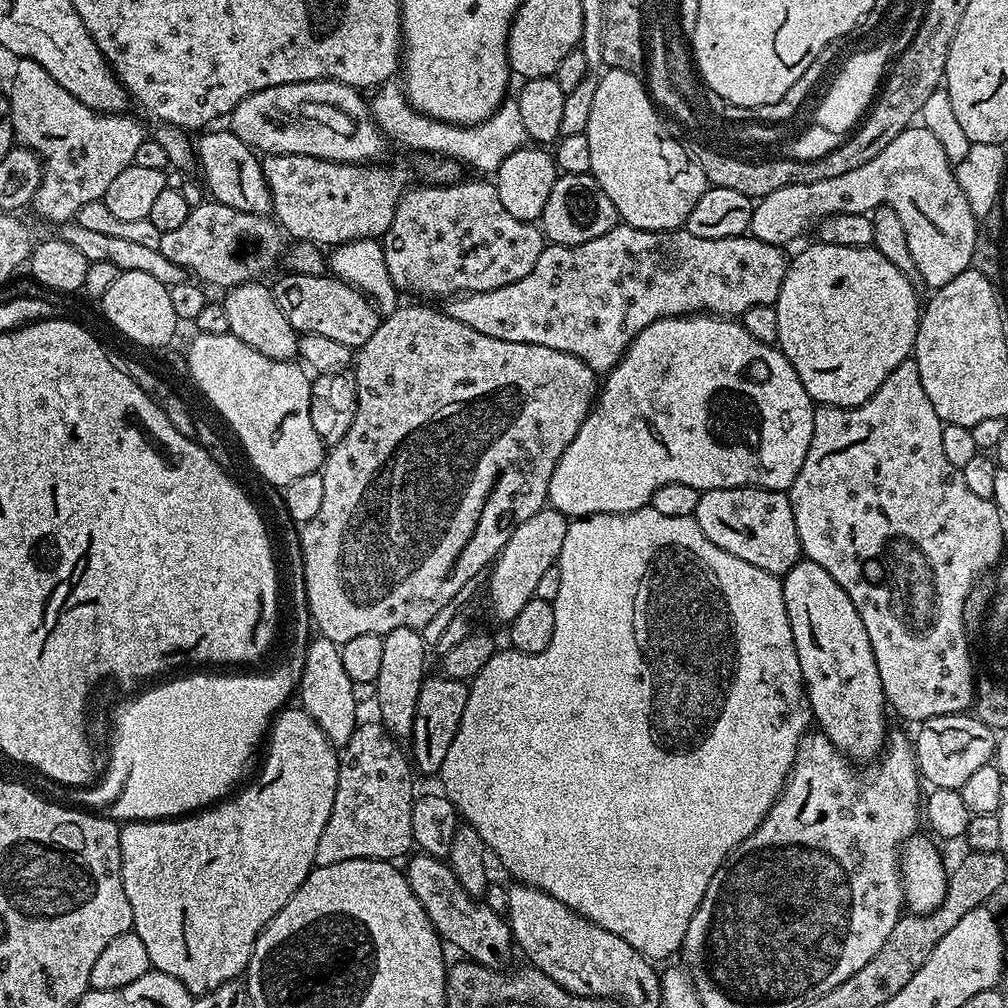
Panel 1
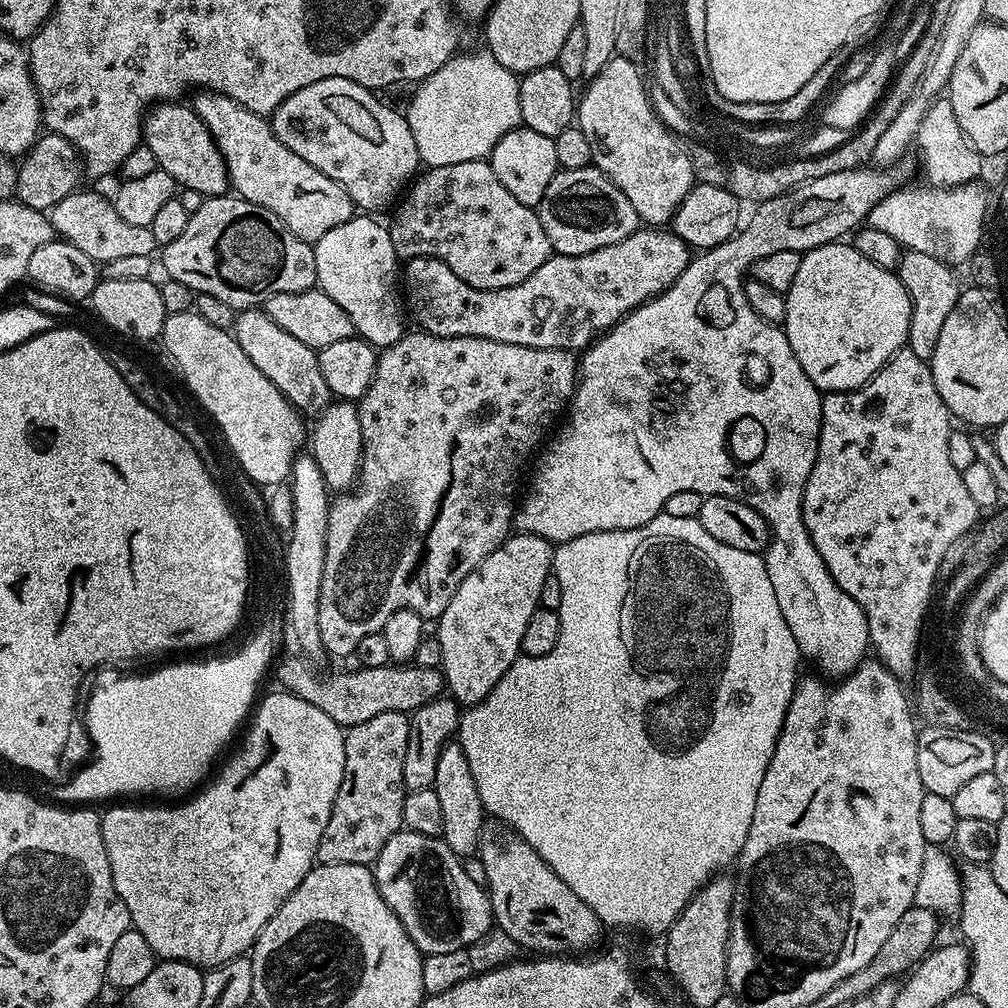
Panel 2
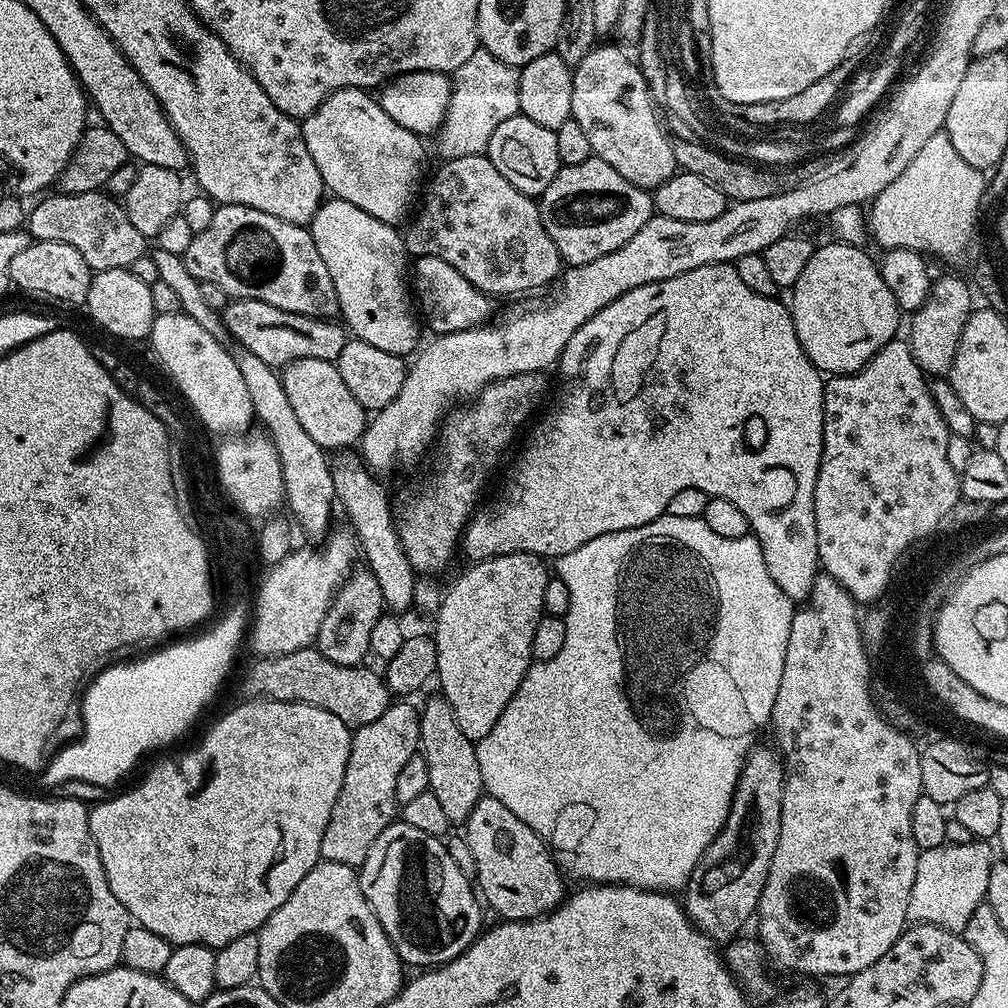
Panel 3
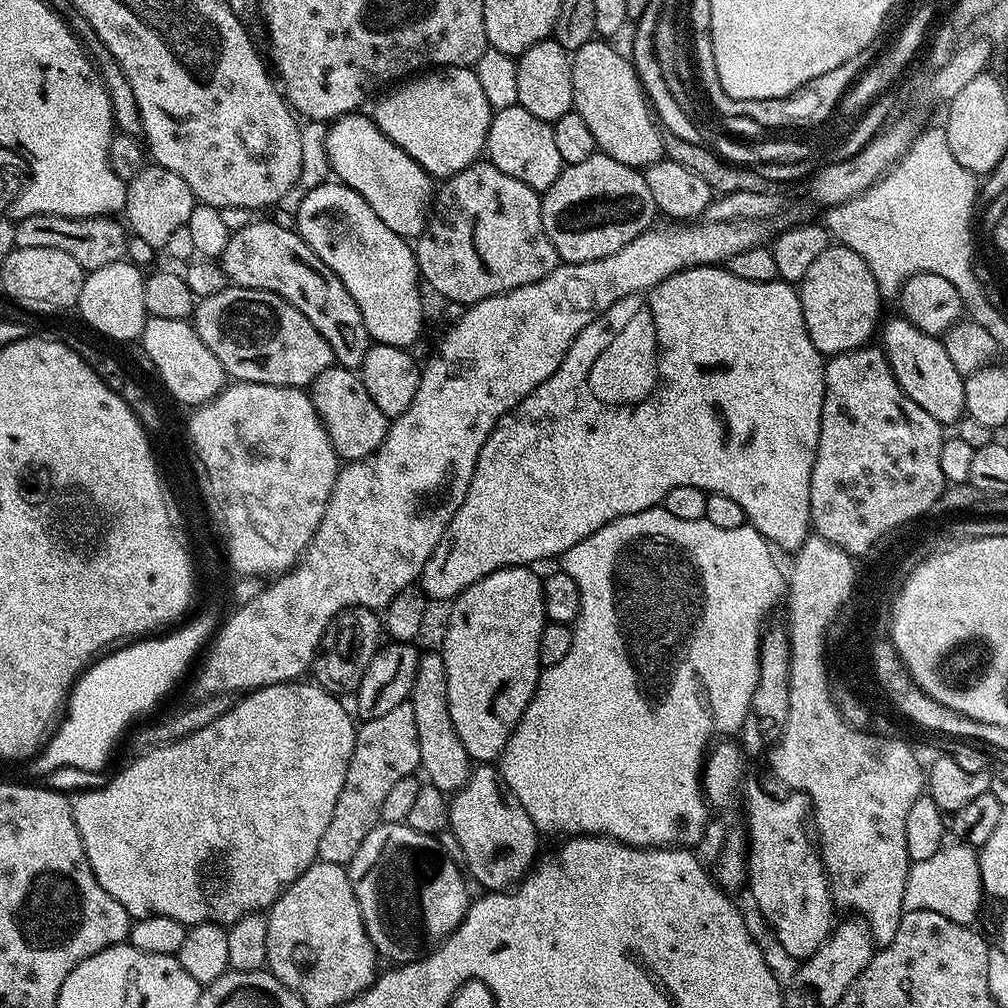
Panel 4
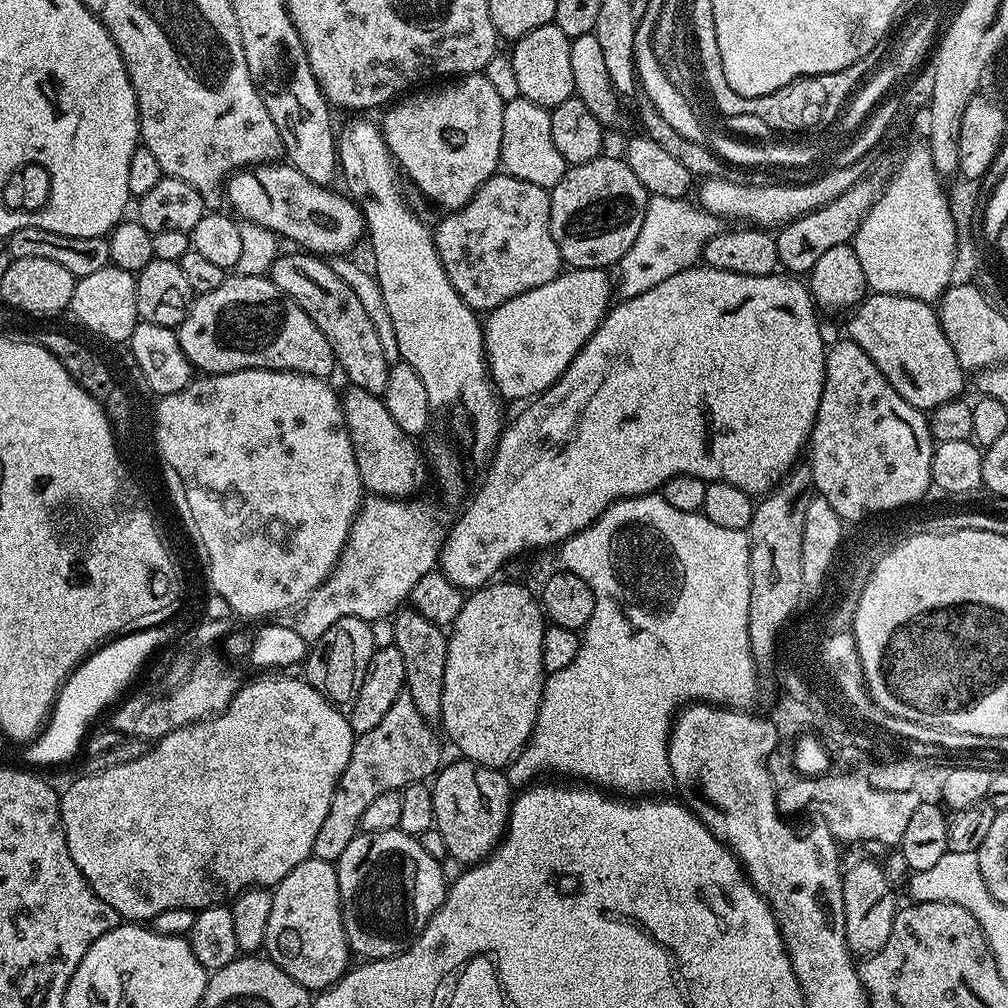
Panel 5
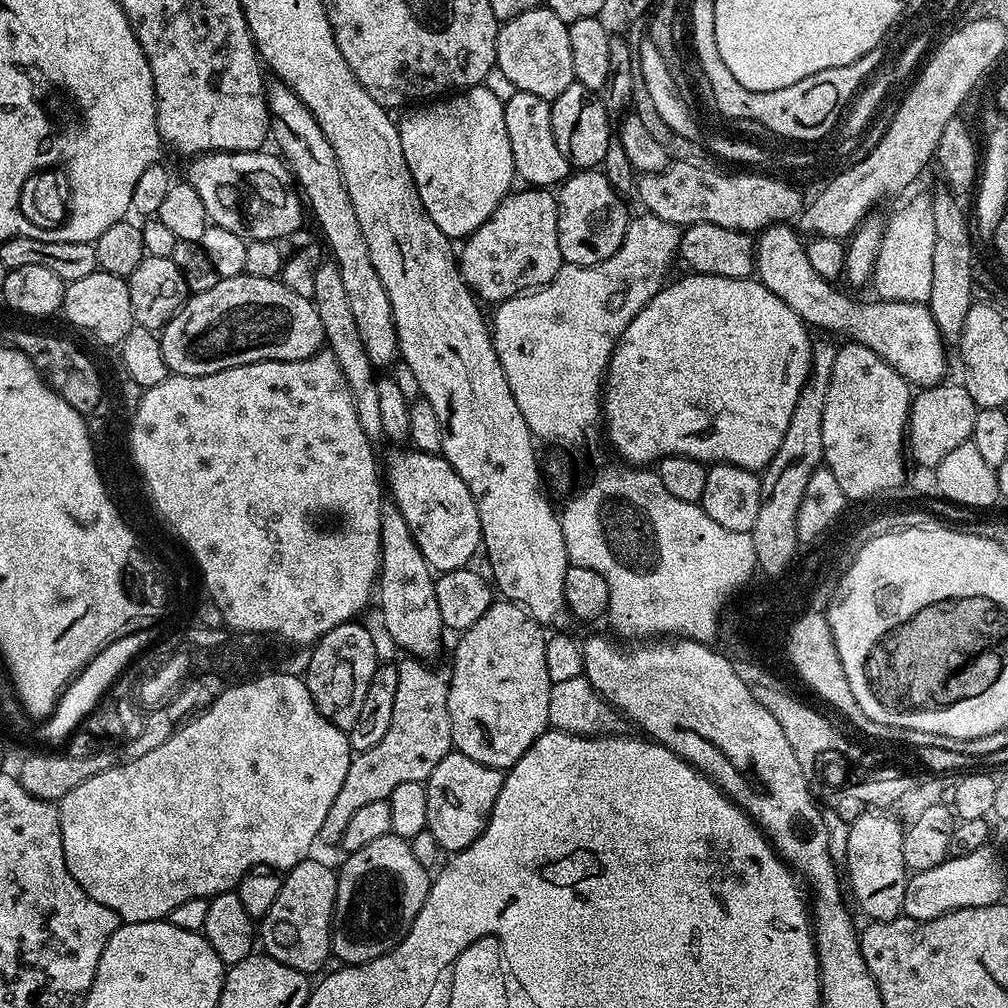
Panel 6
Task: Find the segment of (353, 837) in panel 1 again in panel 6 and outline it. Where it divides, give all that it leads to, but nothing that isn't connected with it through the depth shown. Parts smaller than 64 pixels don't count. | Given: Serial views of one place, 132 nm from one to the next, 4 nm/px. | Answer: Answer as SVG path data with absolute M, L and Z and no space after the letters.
M404 658L404 661L399 661L396 664L396 673L398 674L398 691L394 693L394 710L390 714L390 726L386 729L386 734L383 735L382 740L376 746L370 746L370 750L365 752L357 752L353 755L350 762L350 770L346 770L346 778L342 778L342 786L338 786L338 794L334 794L334 802L330 802L330 810L326 810L326 818L322 821L320 827L320 835L318 837L319 843L339 845L342 834L346 834L346 822L350 822L350 817L357 812L357 810L368 805L369 802L378 802L379 800L387 800L388 795L401 784L402 782L424 782L427 781L428 776L434 770L434 766L438 766L438 762L442 762L442 758L446 758L449 752L453 751L454 745L452 742L452 727L450 726L450 714L448 713L448 681L442 675L432 669L431 663L418 660L415 658Z

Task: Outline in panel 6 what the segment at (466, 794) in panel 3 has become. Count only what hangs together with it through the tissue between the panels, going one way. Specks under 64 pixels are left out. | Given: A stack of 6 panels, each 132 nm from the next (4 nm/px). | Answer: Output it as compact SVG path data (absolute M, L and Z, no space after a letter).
M392 502L380 506L380 570L378 573L378 600L380 596L380 620L388 636L409 657L431 661L440 650L440 639L446 635L442 614L434 598L436 581L428 567L406 518Z

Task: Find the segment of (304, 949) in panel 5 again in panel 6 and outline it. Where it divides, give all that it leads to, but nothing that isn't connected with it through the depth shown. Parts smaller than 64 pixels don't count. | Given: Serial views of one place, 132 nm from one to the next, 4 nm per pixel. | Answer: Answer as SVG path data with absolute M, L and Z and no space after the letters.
M315 858L298 862L283 873L278 894L258 924L258 940L264 943L263 951L267 955L305 974L313 974L330 960L336 877L333 869L331 872Z

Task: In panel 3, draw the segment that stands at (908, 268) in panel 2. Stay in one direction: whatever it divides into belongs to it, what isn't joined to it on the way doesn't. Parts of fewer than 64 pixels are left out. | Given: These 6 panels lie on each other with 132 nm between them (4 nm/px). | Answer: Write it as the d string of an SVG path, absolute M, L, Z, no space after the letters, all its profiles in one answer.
M944 276L941 280L939 277L928 291L923 306L911 313L912 333L907 333L906 339L918 366L929 377L947 377L948 371L952 369L954 354L958 354L958 338L962 338L962 330L972 317L974 292L969 281L964 280L956 276Z

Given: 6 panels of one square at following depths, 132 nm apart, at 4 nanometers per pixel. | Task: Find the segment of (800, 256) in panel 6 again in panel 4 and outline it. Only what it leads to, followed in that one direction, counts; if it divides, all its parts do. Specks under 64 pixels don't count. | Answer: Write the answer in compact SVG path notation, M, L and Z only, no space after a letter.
M895 319L883 325L882 347L888 355L890 368L898 386L902 386L906 395L913 402L918 402L918 406L922 406L922 410L926 410L926 414L930 414L930 418L937 420L941 426L955 426L966 414L966 377L954 367L954 362L950 362L950 354L946 354L943 339L918 330L918 326L914 326L909 320Z

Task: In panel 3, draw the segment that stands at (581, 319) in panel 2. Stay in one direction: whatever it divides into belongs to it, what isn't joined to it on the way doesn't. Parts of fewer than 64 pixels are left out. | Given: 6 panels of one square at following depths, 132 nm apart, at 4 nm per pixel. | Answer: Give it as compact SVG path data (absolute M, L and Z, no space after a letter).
M415 257L410 268L410 284L414 289L419 315L427 327L429 324L433 328L433 333L445 336L458 330L478 328L493 319L493 297L466 282L466 278L462 278L462 274L458 274L458 270L450 266L450 262L442 262L442 258Z

